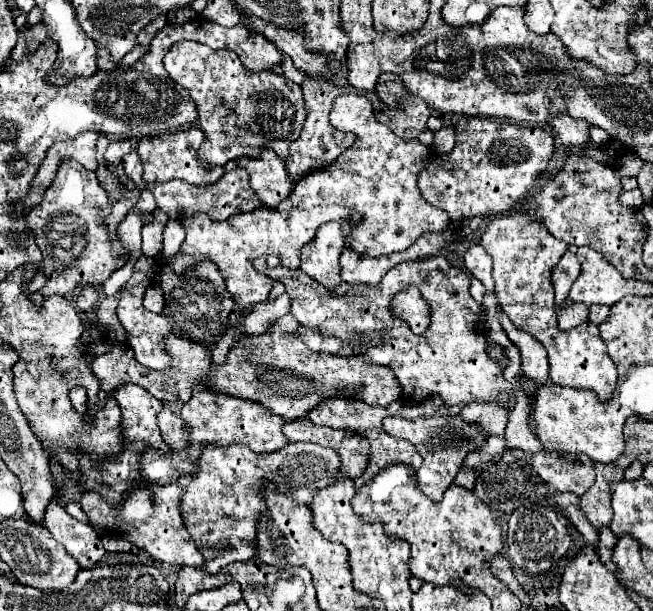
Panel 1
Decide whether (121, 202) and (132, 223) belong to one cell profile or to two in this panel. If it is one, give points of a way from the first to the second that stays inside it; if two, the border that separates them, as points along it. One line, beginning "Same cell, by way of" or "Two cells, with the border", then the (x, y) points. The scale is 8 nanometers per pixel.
Two cells, with the border (133, 259), (131, 257), (131, 250), (126, 245), (123, 245), (121, 237), (118, 236), (117, 231), (121, 223), (134, 211)

